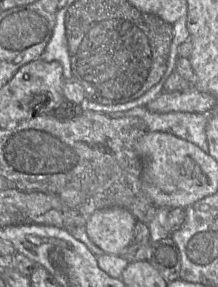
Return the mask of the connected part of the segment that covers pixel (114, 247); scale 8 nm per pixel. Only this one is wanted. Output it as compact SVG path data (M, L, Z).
M113 207L94 212L86 224L86 229L90 239L105 254L123 255L133 243L137 222L128 210Z

